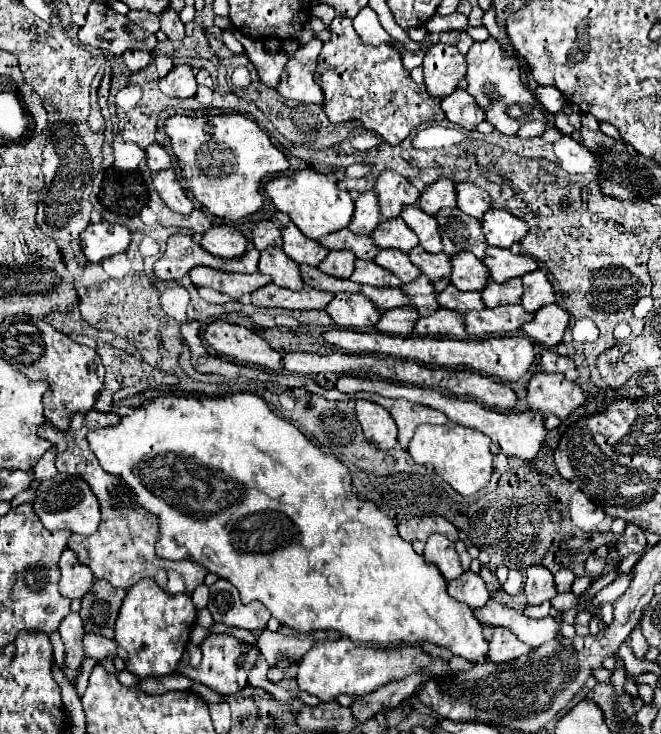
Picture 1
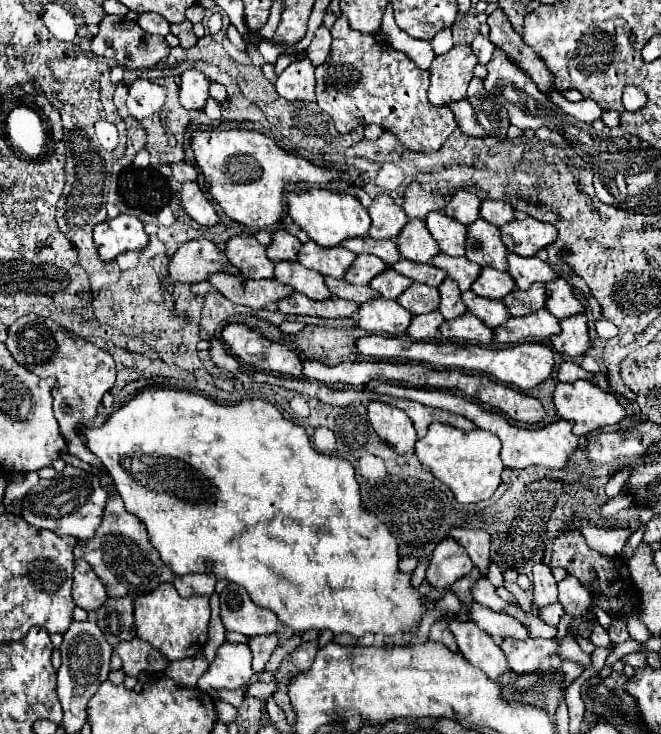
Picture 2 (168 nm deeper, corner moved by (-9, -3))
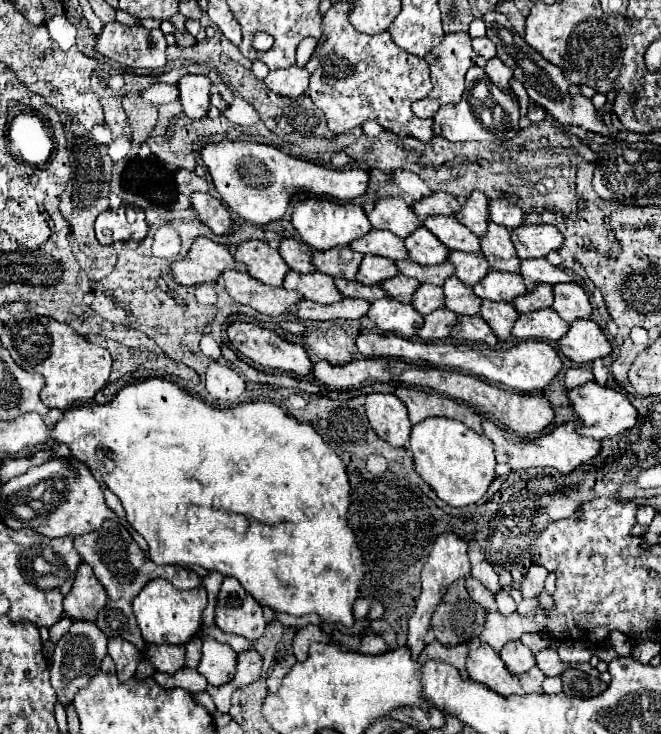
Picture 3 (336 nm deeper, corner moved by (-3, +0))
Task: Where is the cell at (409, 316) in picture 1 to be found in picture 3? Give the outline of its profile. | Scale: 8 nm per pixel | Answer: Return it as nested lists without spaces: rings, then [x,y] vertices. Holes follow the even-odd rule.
[[[448,308],[434,310],[432,314],[426,316],[426,322],[420,328],[418,336],[422,340],[444,340],[444,338],[450,336],[456,320],[458,320],[458,314],[452,312],[452,310],[448,310]]]

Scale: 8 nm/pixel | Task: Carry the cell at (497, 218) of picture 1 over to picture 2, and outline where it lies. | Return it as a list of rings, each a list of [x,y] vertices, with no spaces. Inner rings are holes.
[[[532,217],[524,219],[524,221],[514,219],[506,225],[502,225],[500,233],[502,233],[502,241],[504,241],[506,249],[512,253],[524,255],[524,257],[536,255],[538,249],[556,241],[556,235],[558,235],[554,225],[536,221]]]

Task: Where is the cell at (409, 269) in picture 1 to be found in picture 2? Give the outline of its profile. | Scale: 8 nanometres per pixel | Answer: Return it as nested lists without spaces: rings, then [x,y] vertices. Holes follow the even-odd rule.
[[[400,259],[398,263],[392,265],[392,269],[396,269],[404,277],[410,277],[412,281],[434,285],[434,287],[438,287],[446,277],[446,273],[442,269],[438,269],[430,263],[416,263],[410,259]]]

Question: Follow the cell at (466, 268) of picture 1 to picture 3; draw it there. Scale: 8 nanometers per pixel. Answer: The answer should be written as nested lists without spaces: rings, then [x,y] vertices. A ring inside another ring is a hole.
[[[492,270],[480,284],[474,286],[476,296],[486,300],[502,300],[502,302],[514,302],[516,296],[526,294],[526,286],[520,274],[508,274],[508,272],[496,272]]]

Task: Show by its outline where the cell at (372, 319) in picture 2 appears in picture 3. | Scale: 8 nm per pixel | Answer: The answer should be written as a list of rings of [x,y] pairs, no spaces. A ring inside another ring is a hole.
[[[382,298],[372,302],[368,318],[380,330],[400,334],[406,338],[416,338],[418,328],[424,324],[424,316],[420,316],[410,304],[402,304],[394,298]]]

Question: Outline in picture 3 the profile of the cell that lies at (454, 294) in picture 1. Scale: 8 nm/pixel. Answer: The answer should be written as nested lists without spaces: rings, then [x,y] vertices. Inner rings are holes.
[[[484,300],[480,308],[480,316],[490,324],[490,328],[496,332],[496,336],[502,342],[508,342],[512,338],[512,324],[518,320],[520,314],[508,302]]]

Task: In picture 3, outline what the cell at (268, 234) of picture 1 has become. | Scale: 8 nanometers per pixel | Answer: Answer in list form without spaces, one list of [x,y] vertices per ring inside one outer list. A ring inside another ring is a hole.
[[[286,238],[280,242],[280,256],[288,262],[288,266],[300,274],[316,270],[312,264],[312,250],[298,238]]]

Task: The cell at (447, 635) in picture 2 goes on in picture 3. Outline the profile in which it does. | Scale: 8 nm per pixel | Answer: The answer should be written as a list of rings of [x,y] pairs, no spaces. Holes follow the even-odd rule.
[[[456,580],[432,616],[432,630],[444,646],[472,644],[480,638],[484,622],[486,610],[468,596],[464,580]]]

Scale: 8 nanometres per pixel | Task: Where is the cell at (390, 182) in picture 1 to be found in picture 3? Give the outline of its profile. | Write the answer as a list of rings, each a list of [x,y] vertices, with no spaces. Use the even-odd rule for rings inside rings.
[[[434,192],[432,196],[418,200],[412,208],[414,208],[414,212],[420,216],[420,220],[424,220],[424,218],[434,216],[434,214],[448,214],[448,216],[454,216],[462,206],[460,206],[458,198],[454,198],[452,194]]]

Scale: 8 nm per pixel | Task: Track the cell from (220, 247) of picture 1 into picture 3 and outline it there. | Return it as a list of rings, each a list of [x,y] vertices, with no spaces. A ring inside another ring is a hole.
[[[248,240],[240,244],[234,252],[234,258],[248,266],[250,276],[270,286],[282,286],[284,276],[290,270],[278,250],[262,240]]]

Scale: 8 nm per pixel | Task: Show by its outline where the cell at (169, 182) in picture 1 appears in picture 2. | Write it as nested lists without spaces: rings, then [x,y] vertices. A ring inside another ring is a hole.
[[[186,181],[182,183],[182,191],[180,191],[180,201],[184,211],[200,225],[216,225],[218,223],[218,215],[214,211],[214,205],[206,199],[206,195],[200,191],[198,183],[194,181]]]

